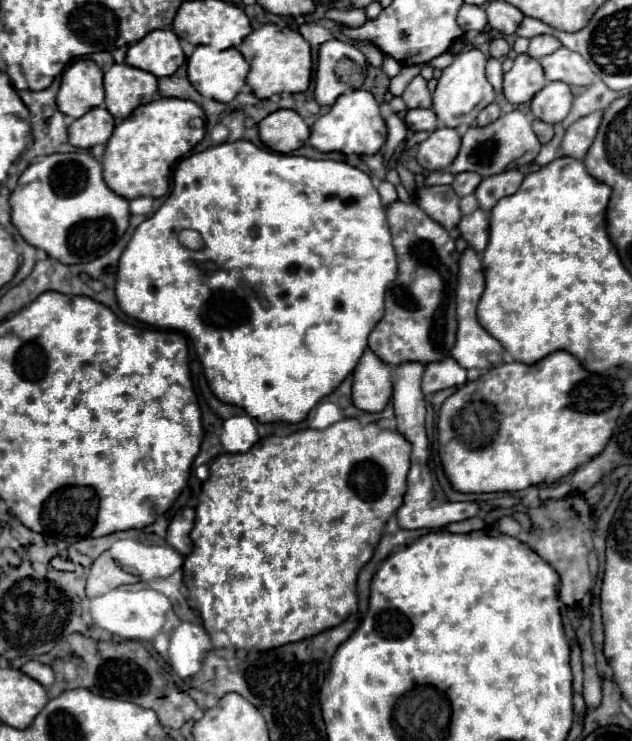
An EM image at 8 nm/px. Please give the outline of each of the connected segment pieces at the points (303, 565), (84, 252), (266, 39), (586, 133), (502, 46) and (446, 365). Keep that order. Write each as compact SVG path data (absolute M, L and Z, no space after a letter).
M343 419L333 423L327 429L305 429L291 433L287 437L265 437L257 441L247 453L221 453L211 463L209 479L203 483L203 491L199 495L195 527L191 531L193 551L185 557L183 577L189 591L189 599L193 601L199 617L203 619L203 627L211 635L213 647L221 649L245 649L245 651L269 651L287 643L295 643L307 637L313 637L321 631L337 627L349 615L357 613L357 575L361 567L371 559L387 519L399 509L405 493L405 477L409 471L409 453L411 445L395 431L379 429L375 423L361 425L359 419Z
M89 151L39 157L19 177L19 183L9 197L9 203L11 221L19 229L23 239L33 247L43 249L49 257L67 265L87 263L105 255L129 227L129 201L125 197L119 197L105 185L103 167Z
M263 25L243 39L237 47L249 61L251 71L247 75L247 85L253 89L255 97L269 99L277 93L303 93L311 81L311 53L309 43L291 29L279 29L277 25Z
M601 111L591 113L591 117L581 117L579 121L575 121L565 131L565 137L557 149L557 157L583 159L587 149L591 147L591 141L595 139L595 133L599 129L599 121L601 121Z
M493 39L493 43L491 43L491 57L501 59L501 57L505 57L509 51L511 51L511 47L509 47L509 43L507 43L505 39Z
M447 357L443 361L427 363L427 369L425 369L425 395L437 393L437 391L447 389L447 387L463 385L463 383L467 383L465 375L467 375L467 371L453 357Z

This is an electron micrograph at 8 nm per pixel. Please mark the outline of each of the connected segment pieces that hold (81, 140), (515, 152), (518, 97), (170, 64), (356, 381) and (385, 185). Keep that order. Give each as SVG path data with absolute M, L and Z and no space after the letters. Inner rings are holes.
M95 107L87 115L75 119L75 123L69 127L69 141L73 147L91 149L99 143L107 143L113 129L115 119L111 119L111 113L103 107Z
M511 111L507 115L501 115L497 121L493 121L487 127L469 127L463 135L461 151L449 171L453 175L473 171L473 173L479 173L481 177L491 177L507 171L509 167L531 165L539 155L539 149L541 149L541 143L533 131L533 119L523 111Z
M519 55L513 69L505 73L503 93L511 103L527 103L539 89L543 89L543 85L545 77L539 61L529 55Z
M159 29L131 45L125 63L149 71L155 77L167 77L185 63L185 55L179 37L171 29Z
M367 349L353 371L353 405L367 413L381 413L393 393L391 367Z
M383 181L379 185L379 195L381 195L381 201L383 201L385 207L389 207L389 205L393 205L397 201L397 189L389 181Z

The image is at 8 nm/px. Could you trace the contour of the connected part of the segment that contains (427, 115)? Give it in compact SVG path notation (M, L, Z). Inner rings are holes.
M409 109L405 123L411 131L435 131L437 129L437 117L433 109Z

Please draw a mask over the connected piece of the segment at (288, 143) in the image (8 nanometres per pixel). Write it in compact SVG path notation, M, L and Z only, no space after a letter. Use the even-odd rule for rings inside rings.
M291 109L267 115L259 123L261 141L275 153L291 153L309 139L309 127L303 117Z

